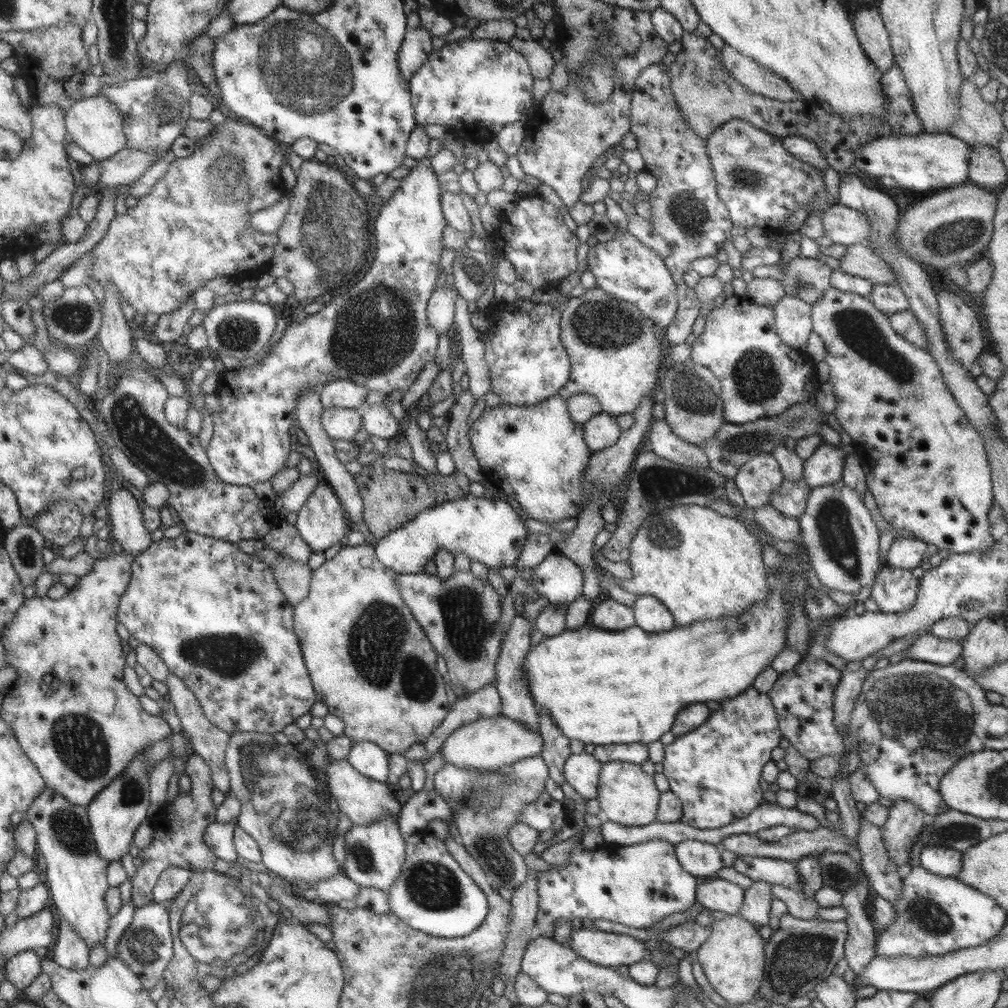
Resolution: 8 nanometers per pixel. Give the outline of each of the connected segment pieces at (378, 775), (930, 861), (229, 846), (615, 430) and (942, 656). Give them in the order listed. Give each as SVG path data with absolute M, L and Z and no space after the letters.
M354 741L347 759L360 774L388 784L389 756L383 748L372 742Z
M942 844L927 846L920 853L920 864L930 873L942 877L957 878L962 870L963 853L946 848Z
M220 821L213 822L207 826L205 832L206 844L210 850L222 860L234 863L238 854L233 841L233 834L237 821L223 823Z
M604 411L593 416L583 425L584 438L591 453L596 453L606 448L610 449L611 446L618 442L622 434L617 418Z
M928 632L908 647L907 658L948 666L960 658L962 639L943 639Z

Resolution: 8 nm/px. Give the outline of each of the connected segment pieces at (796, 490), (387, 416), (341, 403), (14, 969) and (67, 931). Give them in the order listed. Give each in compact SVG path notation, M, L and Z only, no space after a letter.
M783 480L782 487L770 497L770 505L786 517L800 519L807 507L811 489L804 480Z
M383 402L370 405L362 416L363 427L371 437L377 436L388 441L401 437L402 425L391 415L390 409L385 407Z
M337 378L322 385L321 403L323 408L358 408L366 404L368 392L353 380Z
M21 951L6 962L6 979L21 991L42 973L40 951Z
M65 918L60 919L59 926L53 962L70 971L85 970L89 966L88 945L80 939L80 936L76 935L76 931Z

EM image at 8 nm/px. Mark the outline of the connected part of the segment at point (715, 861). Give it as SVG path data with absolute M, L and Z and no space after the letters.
M685 840L675 845L675 851L682 868L695 877L710 878L724 868L722 850L715 844Z

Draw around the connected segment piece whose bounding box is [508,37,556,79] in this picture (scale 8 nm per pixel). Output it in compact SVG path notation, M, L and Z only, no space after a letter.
M515 37L508 43L510 47L520 52L526 58L534 78L546 79L550 76L556 61L553 60L550 51L541 46L540 40L534 38L523 40Z

